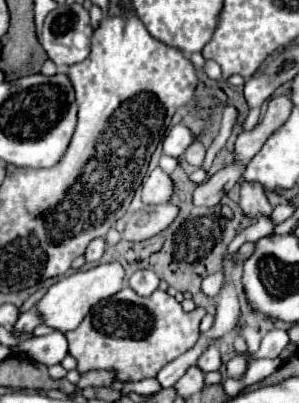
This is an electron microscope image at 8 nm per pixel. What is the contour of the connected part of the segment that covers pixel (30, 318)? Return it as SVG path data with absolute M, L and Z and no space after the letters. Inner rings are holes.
M36 304L28 310L28 312L22 312L20 314L20 318L18 318L18 322L16 322L16 330L20 332L20 334L24 334L24 332L32 332L36 326L40 326L44 322L44 318L40 318L40 314L38 314L38 310L36 310Z

